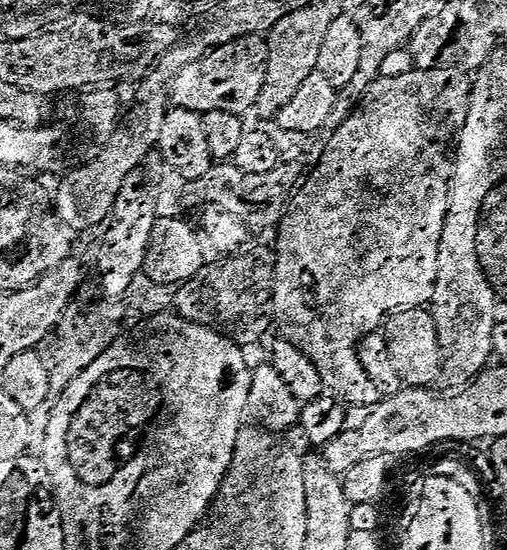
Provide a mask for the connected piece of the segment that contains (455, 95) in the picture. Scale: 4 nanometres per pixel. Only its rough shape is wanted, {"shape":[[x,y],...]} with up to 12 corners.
{"shape":[[404,70],[278,225],[279,335],[345,405],[428,308],[472,80]]}

